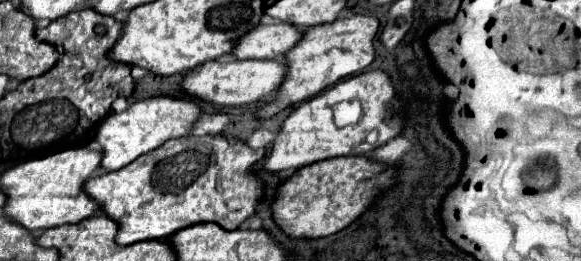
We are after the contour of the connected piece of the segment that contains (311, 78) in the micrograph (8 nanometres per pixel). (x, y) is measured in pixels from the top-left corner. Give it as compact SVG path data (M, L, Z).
M375 16L339 18L331 24L319 24L319 26L305 30L303 40L293 48L293 52L289 52L285 56L285 60L289 64L289 74L287 74L283 86L275 92L277 94L275 100L271 104L267 104L265 108L261 108L255 116L259 120L269 118L269 116L281 112L283 108L287 108L289 104L317 96L321 90L335 84L337 80L357 74L363 68L367 68L375 58L373 40L375 40L377 32L379 32L379 20Z

